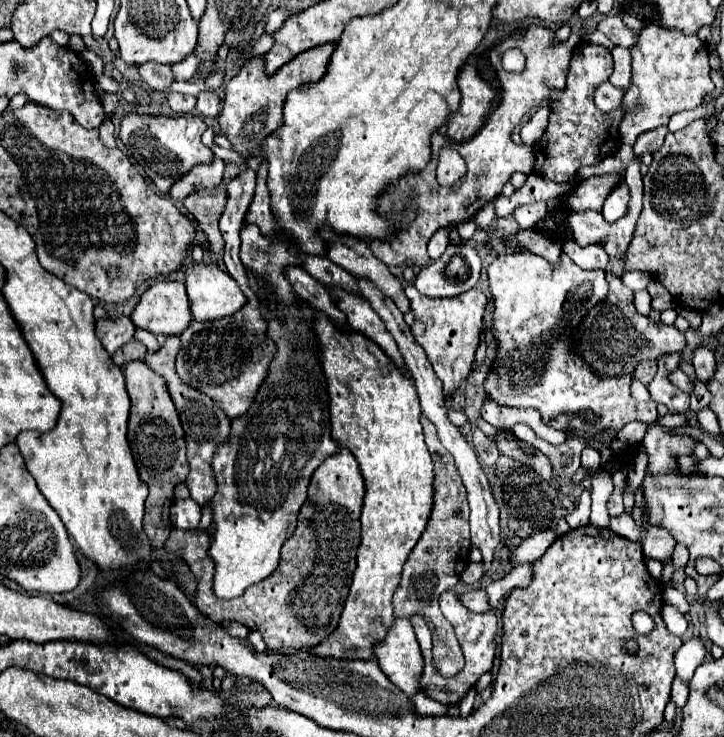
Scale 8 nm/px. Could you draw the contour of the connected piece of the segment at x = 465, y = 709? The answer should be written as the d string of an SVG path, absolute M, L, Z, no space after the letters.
M470 689L470 691L466 693L466 697L463 697L459 703L460 716L466 717L472 713L474 709L474 697L476 697L476 691Z

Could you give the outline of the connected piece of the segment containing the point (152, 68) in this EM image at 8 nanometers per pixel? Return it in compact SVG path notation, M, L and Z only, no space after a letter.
M144 63L144 65L138 65L138 73L140 73L142 81L148 83L148 87L154 91L164 91L172 83L172 71L168 65Z

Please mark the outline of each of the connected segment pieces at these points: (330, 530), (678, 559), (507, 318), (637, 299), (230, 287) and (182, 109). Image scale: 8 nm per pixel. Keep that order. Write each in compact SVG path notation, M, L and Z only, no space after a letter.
M340 447L328 457L312 475L308 485L308 501L298 513L298 525L292 537L284 543L280 563L264 581L248 587L242 597L224 601L212 591L214 561L208 553L212 533L198 529L196 539L192 531L172 529L164 549L176 553L192 569L198 581L196 607L212 621L238 621L250 631L260 631L267 649L272 652L301 651L322 643L340 621L342 607L348 597L356 567L356 551L360 545L360 507L364 497L364 479L360 475L354 455Z
M678 543L678 545L674 547L674 555L672 555L672 563L674 563L676 567L684 567L684 565L686 565L686 561L688 561L688 549L686 549L686 545Z
M518 251L518 253L502 253L498 255L492 265L488 267L490 277L490 293L494 299L494 337L498 341L498 355L492 365L492 371L484 383L486 393L492 397L492 401L508 407L536 407L542 413L544 423L554 419L560 413L578 413L578 411L594 411L600 415L596 425L586 425L582 419L572 419L570 431L576 433L594 433L602 431L606 427L622 429L630 421L642 421L652 423L658 419L656 407L644 407L640 401L636 401L630 393L630 375L622 377L596 377L580 357L572 355L570 351L570 337L564 337L562 329L574 327L582 321L586 311L594 307L598 301L604 299L608 293L608 283L604 279L604 271L586 271L580 269L572 259L562 253L556 263L548 263L544 257L534 255L530 251Z
M644 289L644 291L636 291L634 293L634 303L636 303L636 309L638 309L638 313L642 313L642 315L648 315L650 311L652 311L652 307L650 307L650 301L652 301L652 297L650 297L650 293Z
M192 265L186 269L186 293L196 321L228 317L246 305L238 283L216 265Z
M172 93L172 95L168 95L168 105L170 105L170 109L172 109L174 113L186 115L186 113L192 113L192 111L194 111L194 107L196 107L196 97Z

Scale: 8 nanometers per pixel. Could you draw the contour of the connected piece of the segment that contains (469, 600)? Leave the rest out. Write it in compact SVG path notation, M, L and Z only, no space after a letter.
M482 589L470 591L470 593L462 593L462 595L458 595L458 599L466 609L470 609L474 613L484 613L484 611L490 609L488 601L486 601L486 593Z

